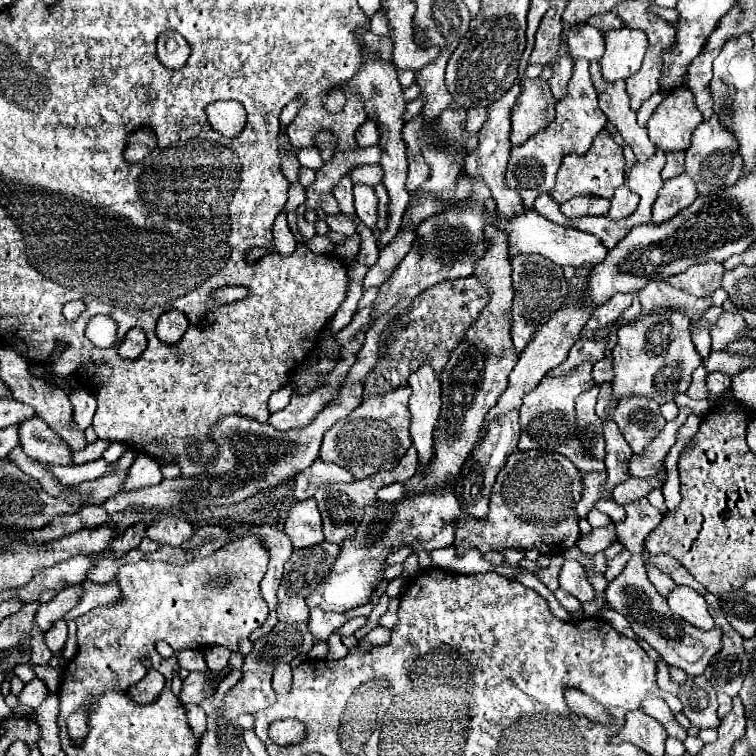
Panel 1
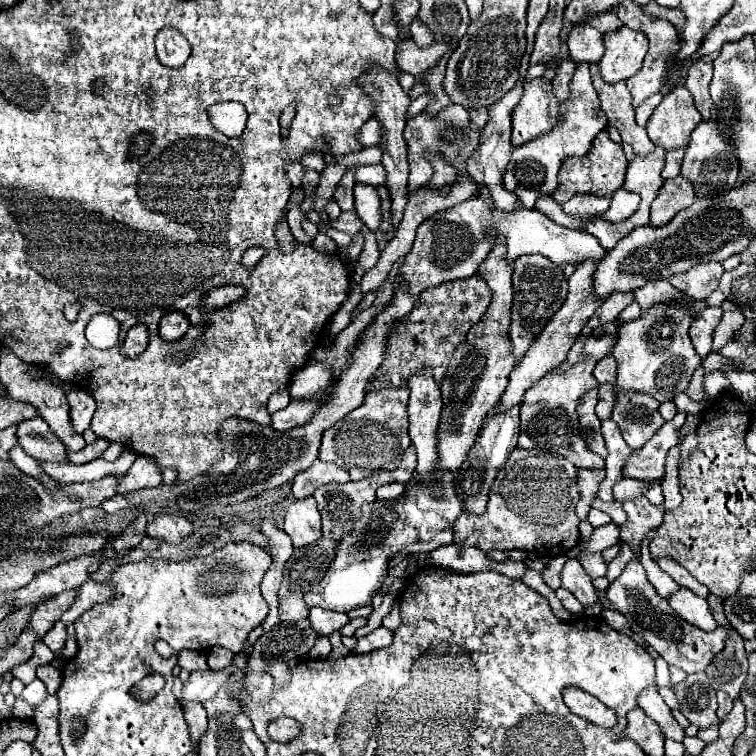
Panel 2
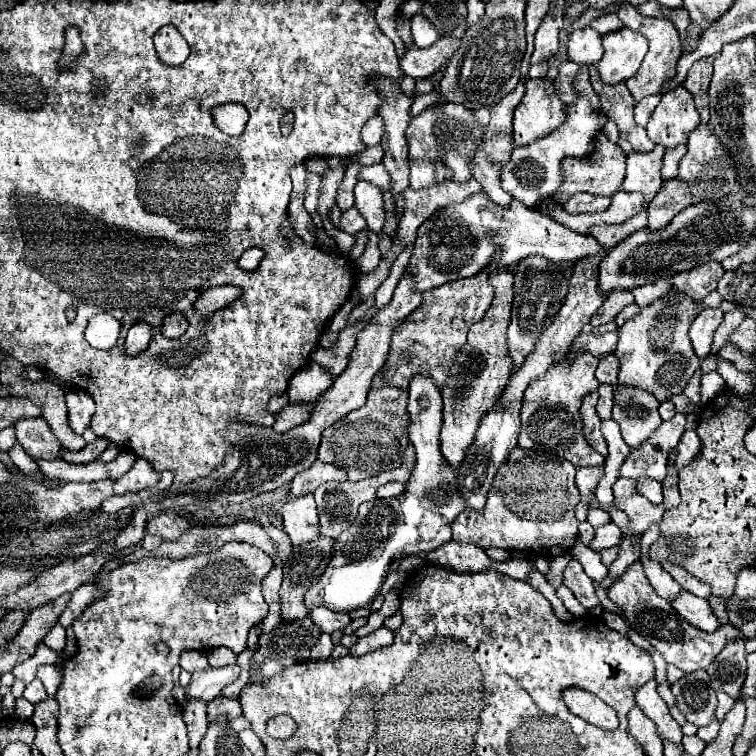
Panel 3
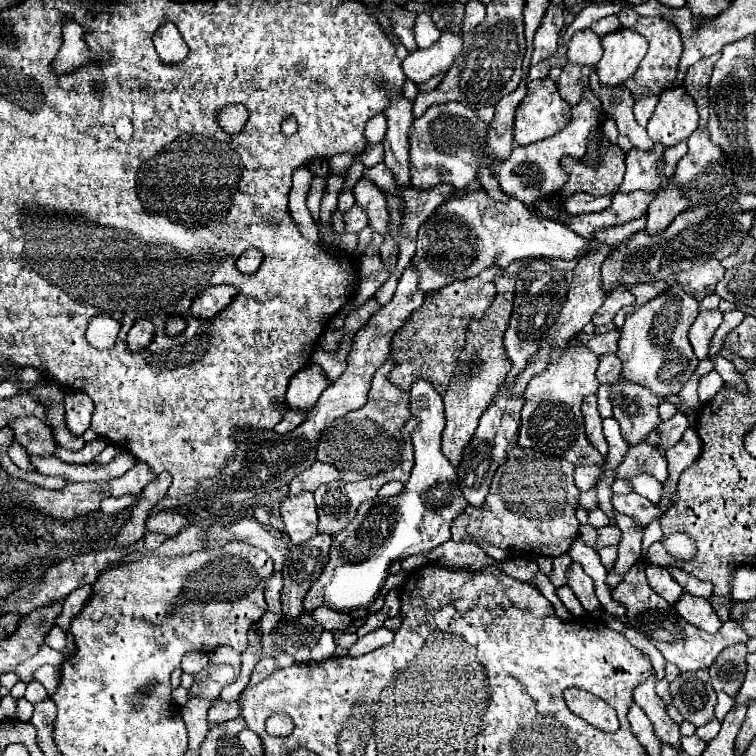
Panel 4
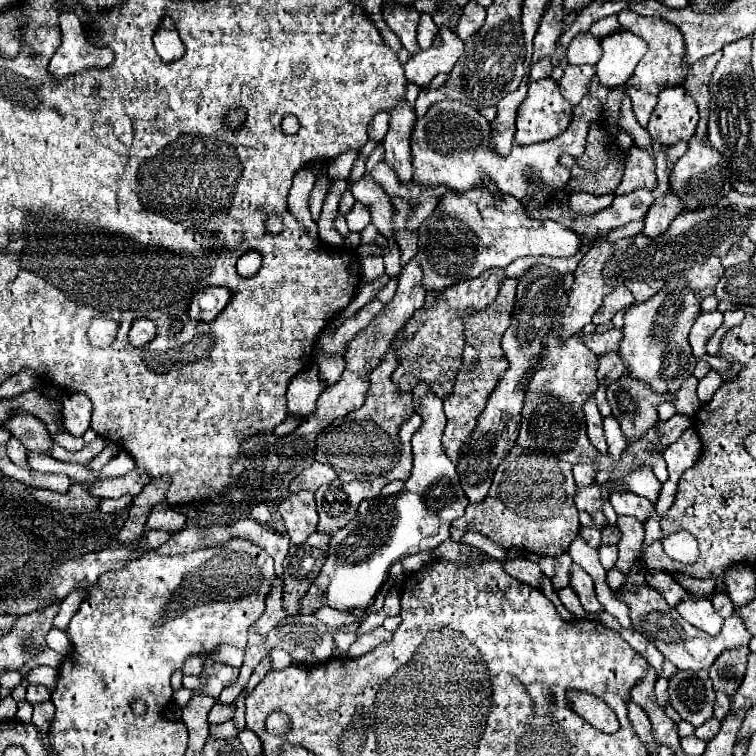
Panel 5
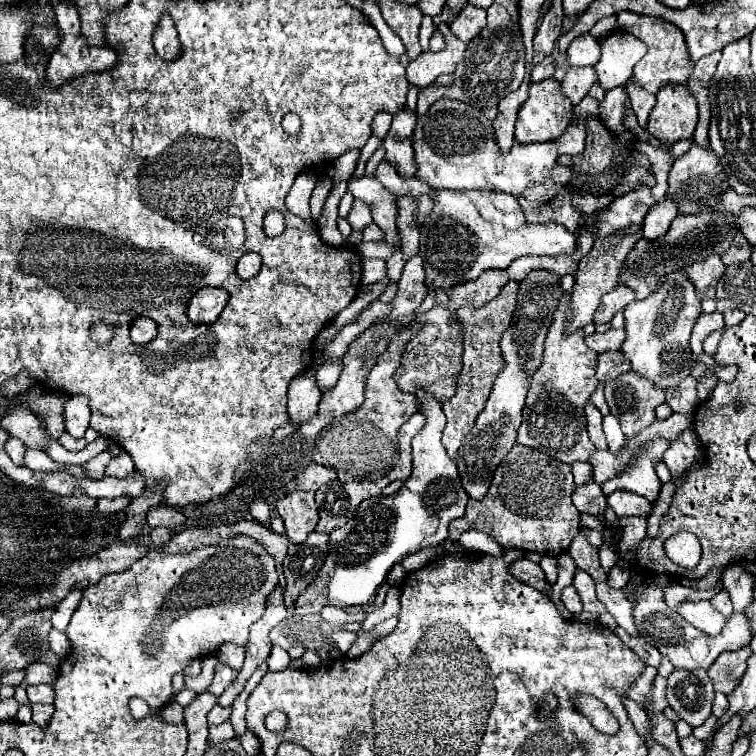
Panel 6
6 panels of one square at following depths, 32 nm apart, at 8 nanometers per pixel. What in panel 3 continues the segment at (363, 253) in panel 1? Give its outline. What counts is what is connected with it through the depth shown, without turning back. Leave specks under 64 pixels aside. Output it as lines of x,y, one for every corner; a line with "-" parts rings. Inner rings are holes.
370,231
370,242
366,246
366,252
358,258
362,274
370,274
370,272
374,272
378,268
378,264
380,264
379,242
379,236

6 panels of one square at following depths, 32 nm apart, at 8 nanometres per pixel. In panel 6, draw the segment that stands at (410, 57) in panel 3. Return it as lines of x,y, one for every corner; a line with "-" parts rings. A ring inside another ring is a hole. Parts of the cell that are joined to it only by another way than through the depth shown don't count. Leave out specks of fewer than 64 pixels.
446,23
438,26
446,42
442,52
422,52
420,60
414,60
406,68
406,78
410,84
418,88
426,88
434,84
434,80
442,74
452,74
456,66
464,58
466,44
452,34

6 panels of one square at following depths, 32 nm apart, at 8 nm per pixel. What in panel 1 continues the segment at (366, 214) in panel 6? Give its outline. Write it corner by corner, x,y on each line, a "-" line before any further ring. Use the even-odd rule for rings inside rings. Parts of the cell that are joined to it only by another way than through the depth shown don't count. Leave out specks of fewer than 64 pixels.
338,214
338,216
328,216
326,224
330,226
330,230
334,232
342,232
342,234
354,234
356,232
356,224
350,216
346,214

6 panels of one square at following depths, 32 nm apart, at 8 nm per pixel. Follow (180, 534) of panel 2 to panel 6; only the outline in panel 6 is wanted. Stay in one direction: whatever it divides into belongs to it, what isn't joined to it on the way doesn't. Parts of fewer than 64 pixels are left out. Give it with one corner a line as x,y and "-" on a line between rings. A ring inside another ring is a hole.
160,504
158,508
150,508
148,514
146,514
146,522
150,528
154,526
168,526
172,530
180,528
184,524
184,514
178,512
176,508
172,506
166,506
166,504

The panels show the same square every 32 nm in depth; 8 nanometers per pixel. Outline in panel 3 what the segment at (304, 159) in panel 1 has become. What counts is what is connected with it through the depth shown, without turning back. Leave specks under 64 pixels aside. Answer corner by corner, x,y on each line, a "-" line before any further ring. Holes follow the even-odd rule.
315,156
314,158
309,159
313,160
306,160
306,162
304,162
304,165
306,166
308,171
317,173
322,176
325,170
328,169
328,164
324,160
324,158

